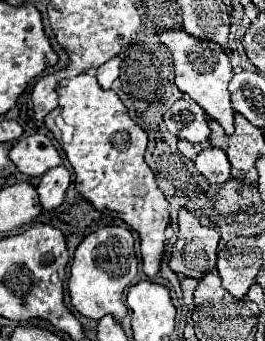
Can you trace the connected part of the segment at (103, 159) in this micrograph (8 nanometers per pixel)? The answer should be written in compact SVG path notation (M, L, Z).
M80 73L76 77L62 79L56 85L58 93L58 109L46 117L46 127L54 135L54 139L62 145L72 169L74 169L74 185L76 191L92 203L94 209L98 211L114 211L118 213L118 219L128 223L138 235L140 235L140 253L144 259L144 273L148 277L154 277L160 271L160 261L162 261L162 251L164 251L164 231L170 223L170 205L164 197L164 193L158 189L154 173L148 169L144 161L144 151L148 143L148 135L140 125L136 125L124 103L118 99L114 91L104 91L96 83L94 73Z

